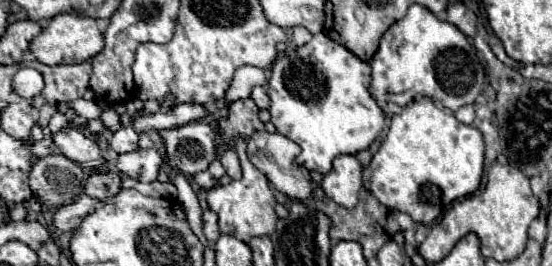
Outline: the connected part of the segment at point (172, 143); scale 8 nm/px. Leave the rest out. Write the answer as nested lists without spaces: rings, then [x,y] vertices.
[[[192,121],[178,129],[164,129],[162,137],[168,151],[168,167],[194,175],[204,171],[216,157],[218,133],[208,123]]]

